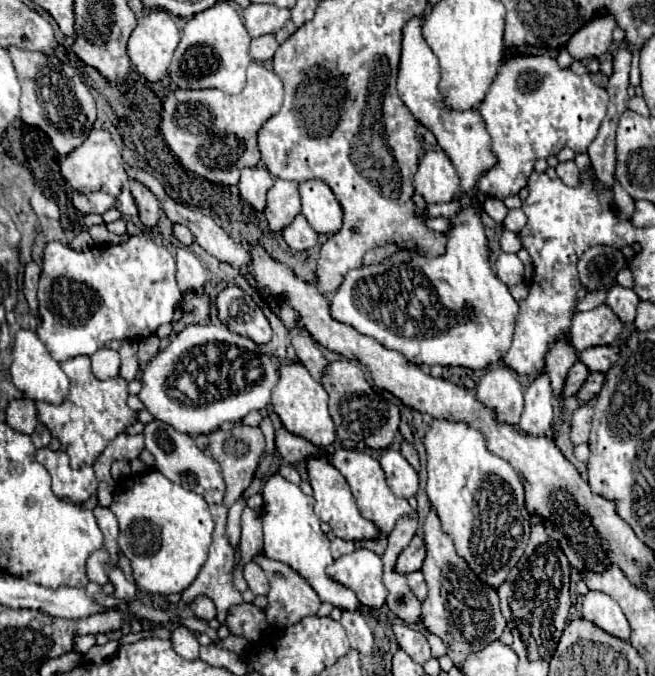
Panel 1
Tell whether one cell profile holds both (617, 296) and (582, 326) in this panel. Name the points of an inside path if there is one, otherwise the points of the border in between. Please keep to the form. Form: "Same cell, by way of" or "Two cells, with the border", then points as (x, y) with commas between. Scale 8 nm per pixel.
Two cells, with the border (605, 303), (626, 327)

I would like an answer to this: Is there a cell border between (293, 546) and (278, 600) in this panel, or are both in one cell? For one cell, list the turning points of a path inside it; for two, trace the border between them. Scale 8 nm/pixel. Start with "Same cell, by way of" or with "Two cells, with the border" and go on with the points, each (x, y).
Two cells, with the border (262, 552), (267, 558), (283, 562), (283, 564), (287, 564), (295, 572), (298, 572), (307, 580), (309, 586), (317, 592), (322, 602)

